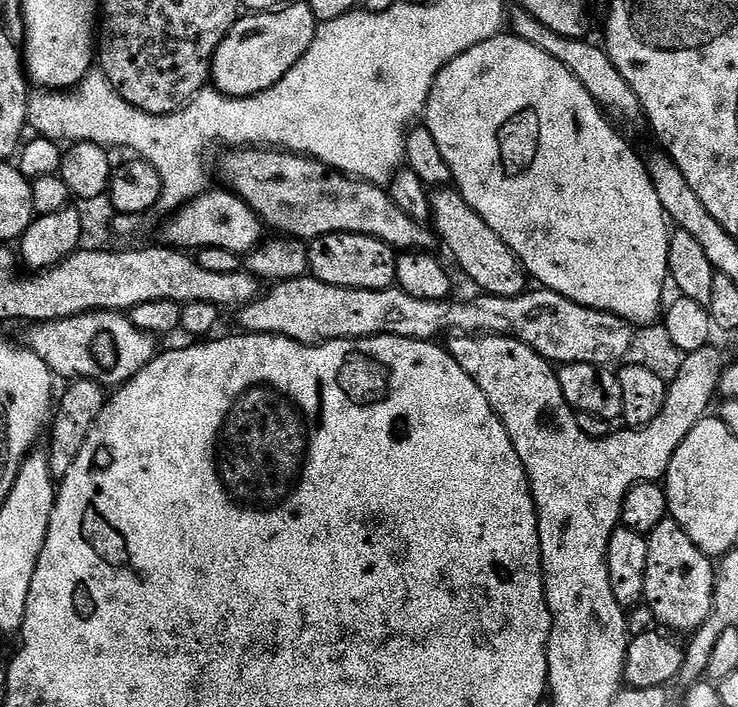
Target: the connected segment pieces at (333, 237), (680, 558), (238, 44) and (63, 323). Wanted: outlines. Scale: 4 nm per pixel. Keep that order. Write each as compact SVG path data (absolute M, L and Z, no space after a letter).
M326 234L308 244L308 270L313 280L350 290L386 290L396 284L397 251L366 234Z
M669 518L664 520L647 536L646 586L643 603L654 610L654 618L661 629L672 634L697 632L710 618L714 606L714 582L716 570L713 561Z
M307 2L288 3L274 12L253 12L241 15L236 25L222 38L222 46L212 59L211 87L224 96L246 98L273 88L314 42L318 27L316 15Z
M83 312L65 320L33 323L29 328L32 328L28 332L31 355L36 355L53 372L53 377L68 376L119 386L133 380L158 354L157 337L138 330L131 315L122 312Z

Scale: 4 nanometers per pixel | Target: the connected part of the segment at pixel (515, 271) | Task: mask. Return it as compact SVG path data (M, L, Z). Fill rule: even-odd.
M455 187L435 189L432 197L432 221L435 235L448 247L456 264L477 284L481 293L502 298L514 298L529 287L530 280L516 255L478 218L478 214L464 201Z

